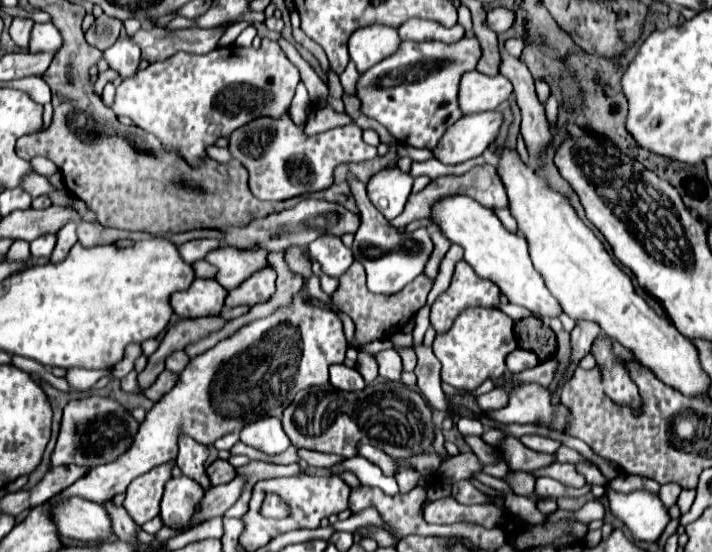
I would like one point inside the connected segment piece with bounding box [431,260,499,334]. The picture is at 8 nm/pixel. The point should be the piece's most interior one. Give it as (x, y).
(459, 295)

